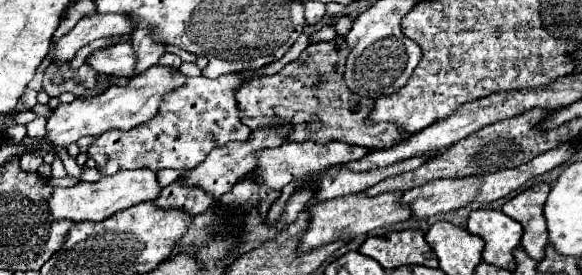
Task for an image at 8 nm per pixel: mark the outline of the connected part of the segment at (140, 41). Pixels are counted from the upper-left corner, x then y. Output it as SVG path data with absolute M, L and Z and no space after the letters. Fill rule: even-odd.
M151 27L133 31L131 41L133 41L133 47L137 47L137 69L139 69L139 73L157 65L157 61L165 53L165 43L153 39Z

